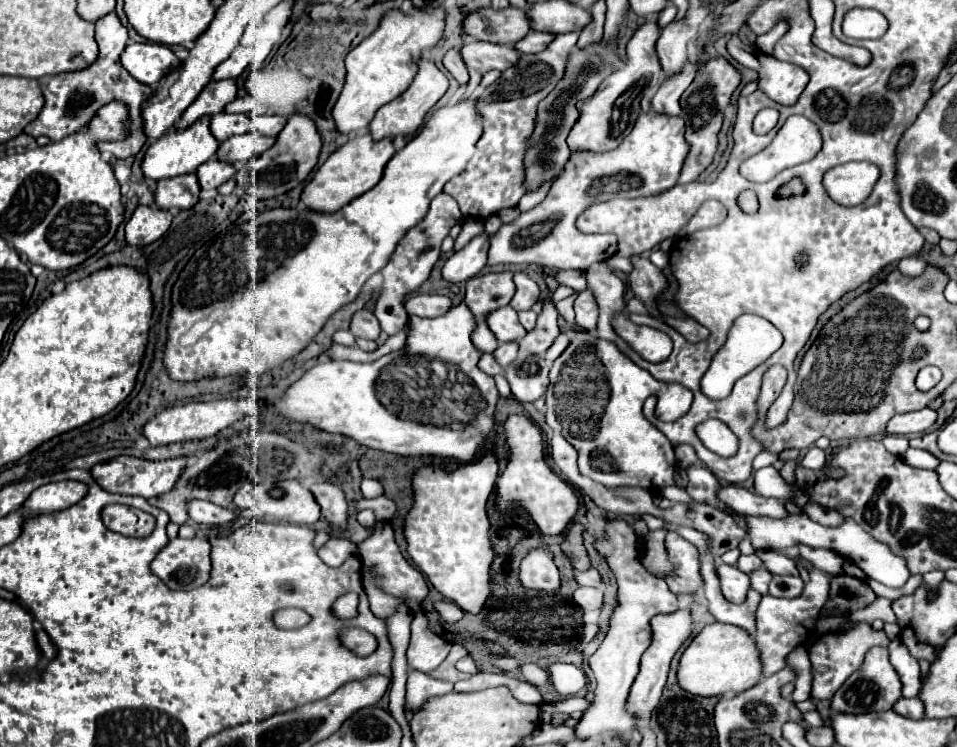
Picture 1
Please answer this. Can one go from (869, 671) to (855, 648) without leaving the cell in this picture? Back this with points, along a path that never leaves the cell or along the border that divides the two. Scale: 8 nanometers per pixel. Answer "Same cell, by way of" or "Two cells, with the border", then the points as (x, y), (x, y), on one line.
Two cells, with the border (831, 700), (835, 696), (837, 689), (859, 669), (864, 656), (871, 647), (888, 648)

